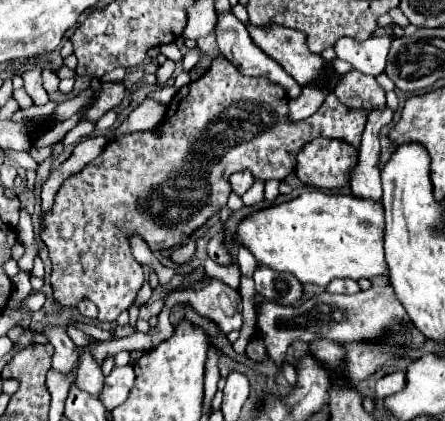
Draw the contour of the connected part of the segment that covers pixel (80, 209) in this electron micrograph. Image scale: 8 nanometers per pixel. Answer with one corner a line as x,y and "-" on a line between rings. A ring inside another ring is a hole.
218,55
198,81
184,85
174,95
158,131
136,131
110,139
92,163
62,183
52,209
48,213
40,213
40,239
44,241
52,261
50,285
54,301
60,307
76,309
82,299
90,299
100,309
102,323
116,321
116,317
134,303
144,283
144,269
130,251
132,235
142,237
152,251
180,245
226,205
230,193
228,177
232,173
254,171
254,179
264,183
270,179
282,181
294,171
296,155
306,143
324,137
346,141
358,149
364,125
366,111
350,111
334,93
326,95
314,115
298,123
290,123
288,95
278,87
278,83
262,77
246,77
238,73
230,61
-
194,149
204,149
204,157
198,157

